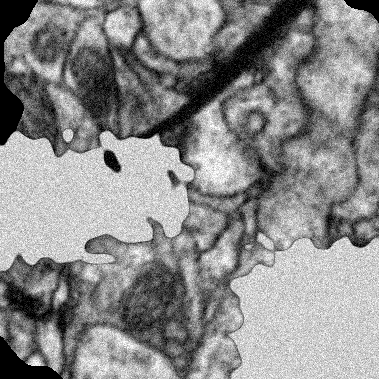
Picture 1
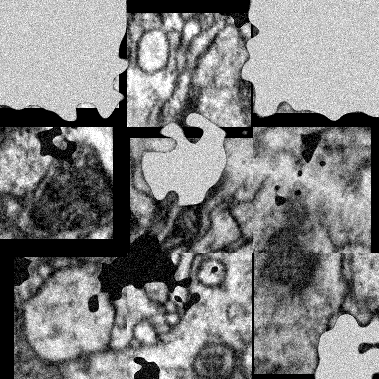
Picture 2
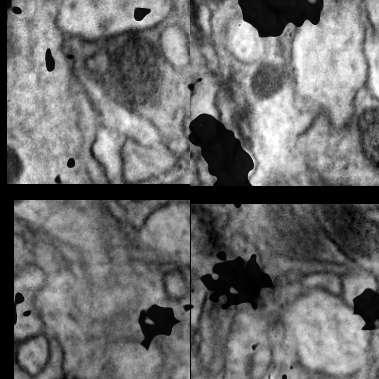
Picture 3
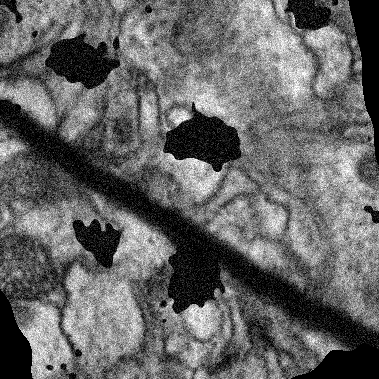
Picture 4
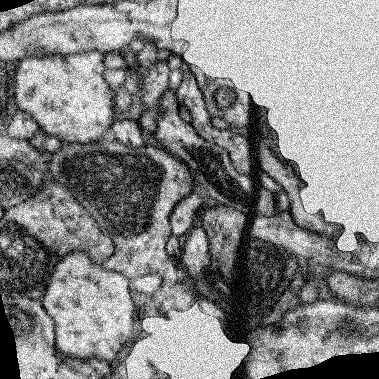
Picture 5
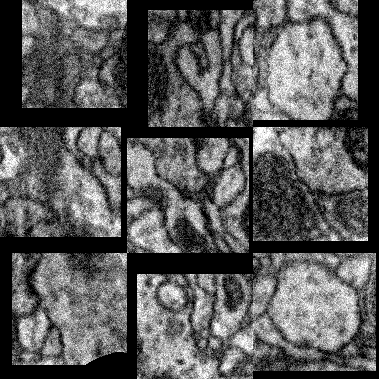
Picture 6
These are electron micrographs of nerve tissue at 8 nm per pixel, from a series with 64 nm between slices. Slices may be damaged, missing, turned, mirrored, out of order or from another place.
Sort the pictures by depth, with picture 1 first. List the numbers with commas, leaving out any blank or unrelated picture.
1, 3, 4, 6, 2, 5

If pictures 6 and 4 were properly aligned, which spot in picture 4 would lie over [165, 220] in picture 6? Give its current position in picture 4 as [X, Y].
[188, 190]

